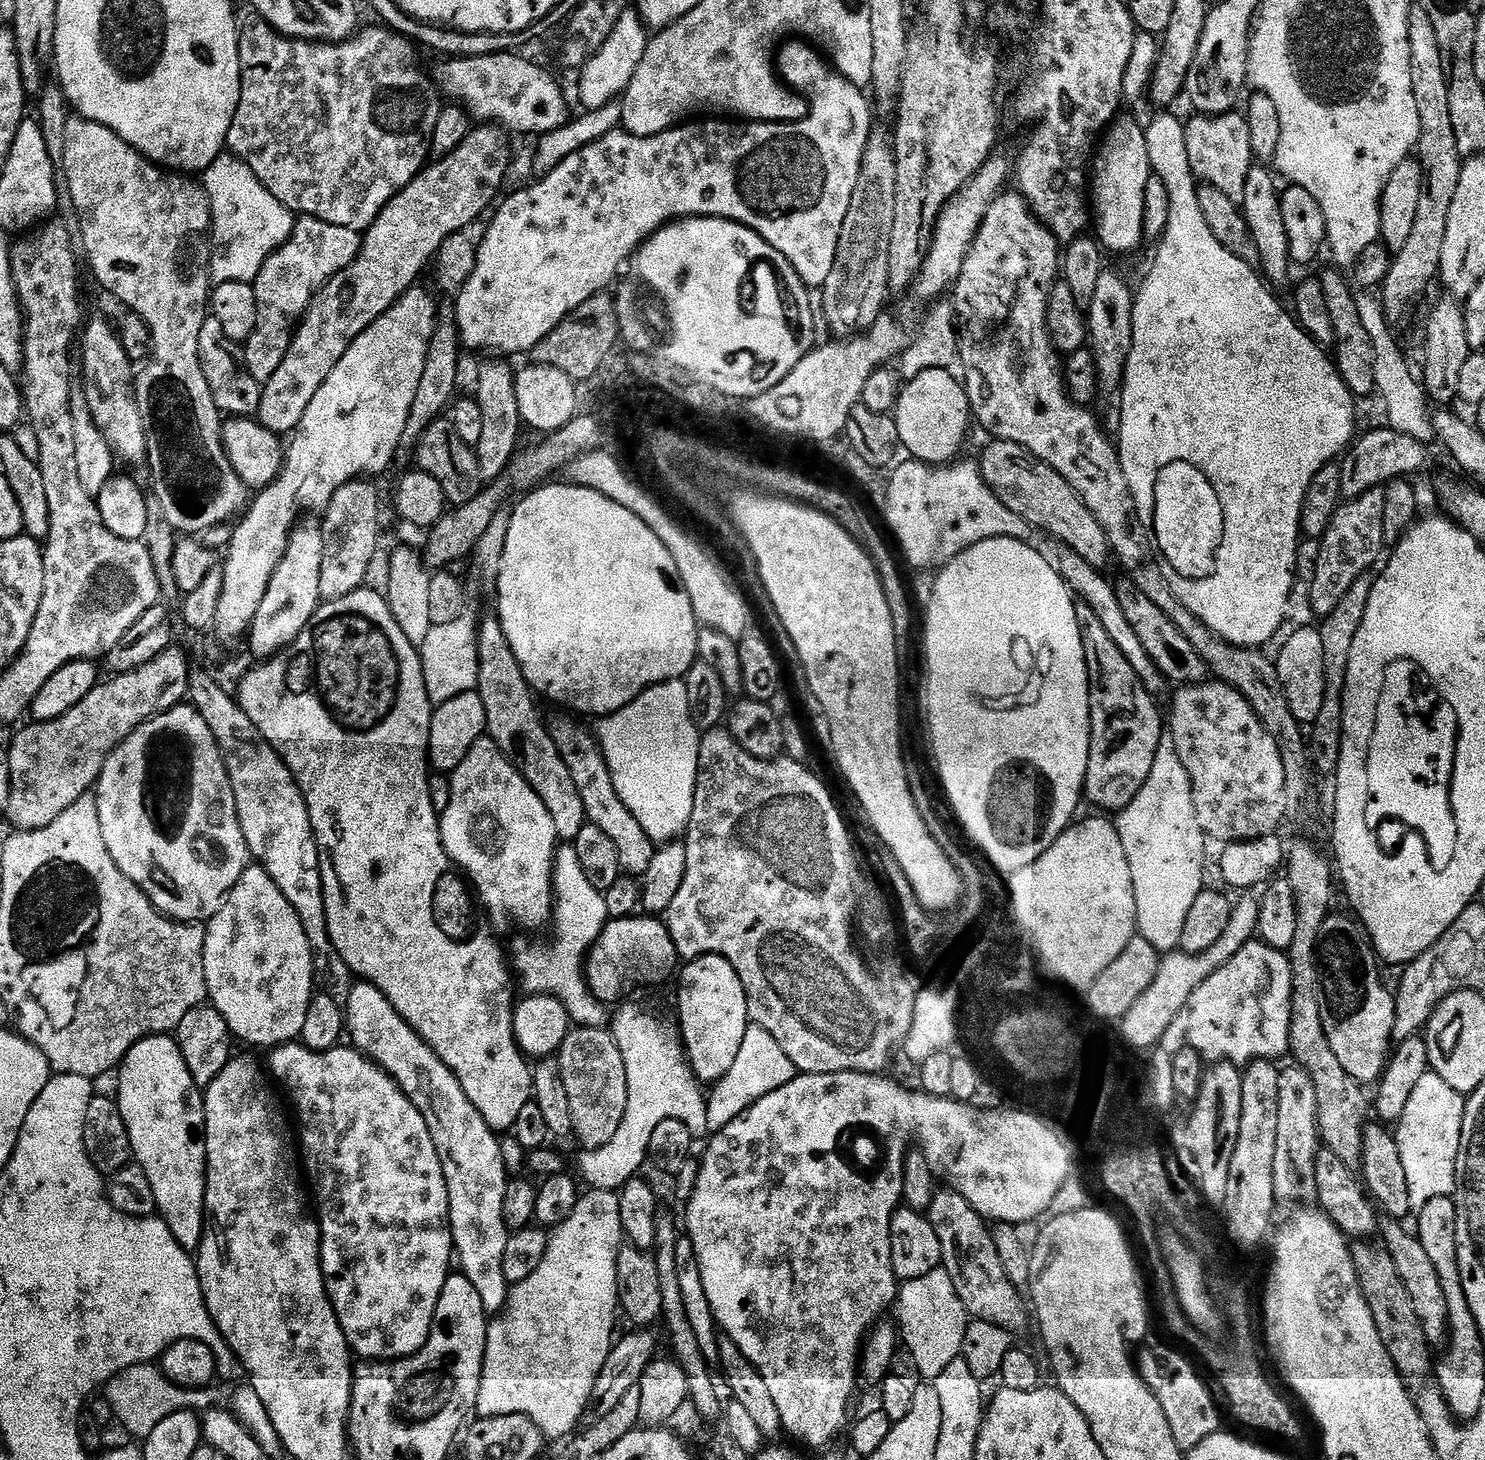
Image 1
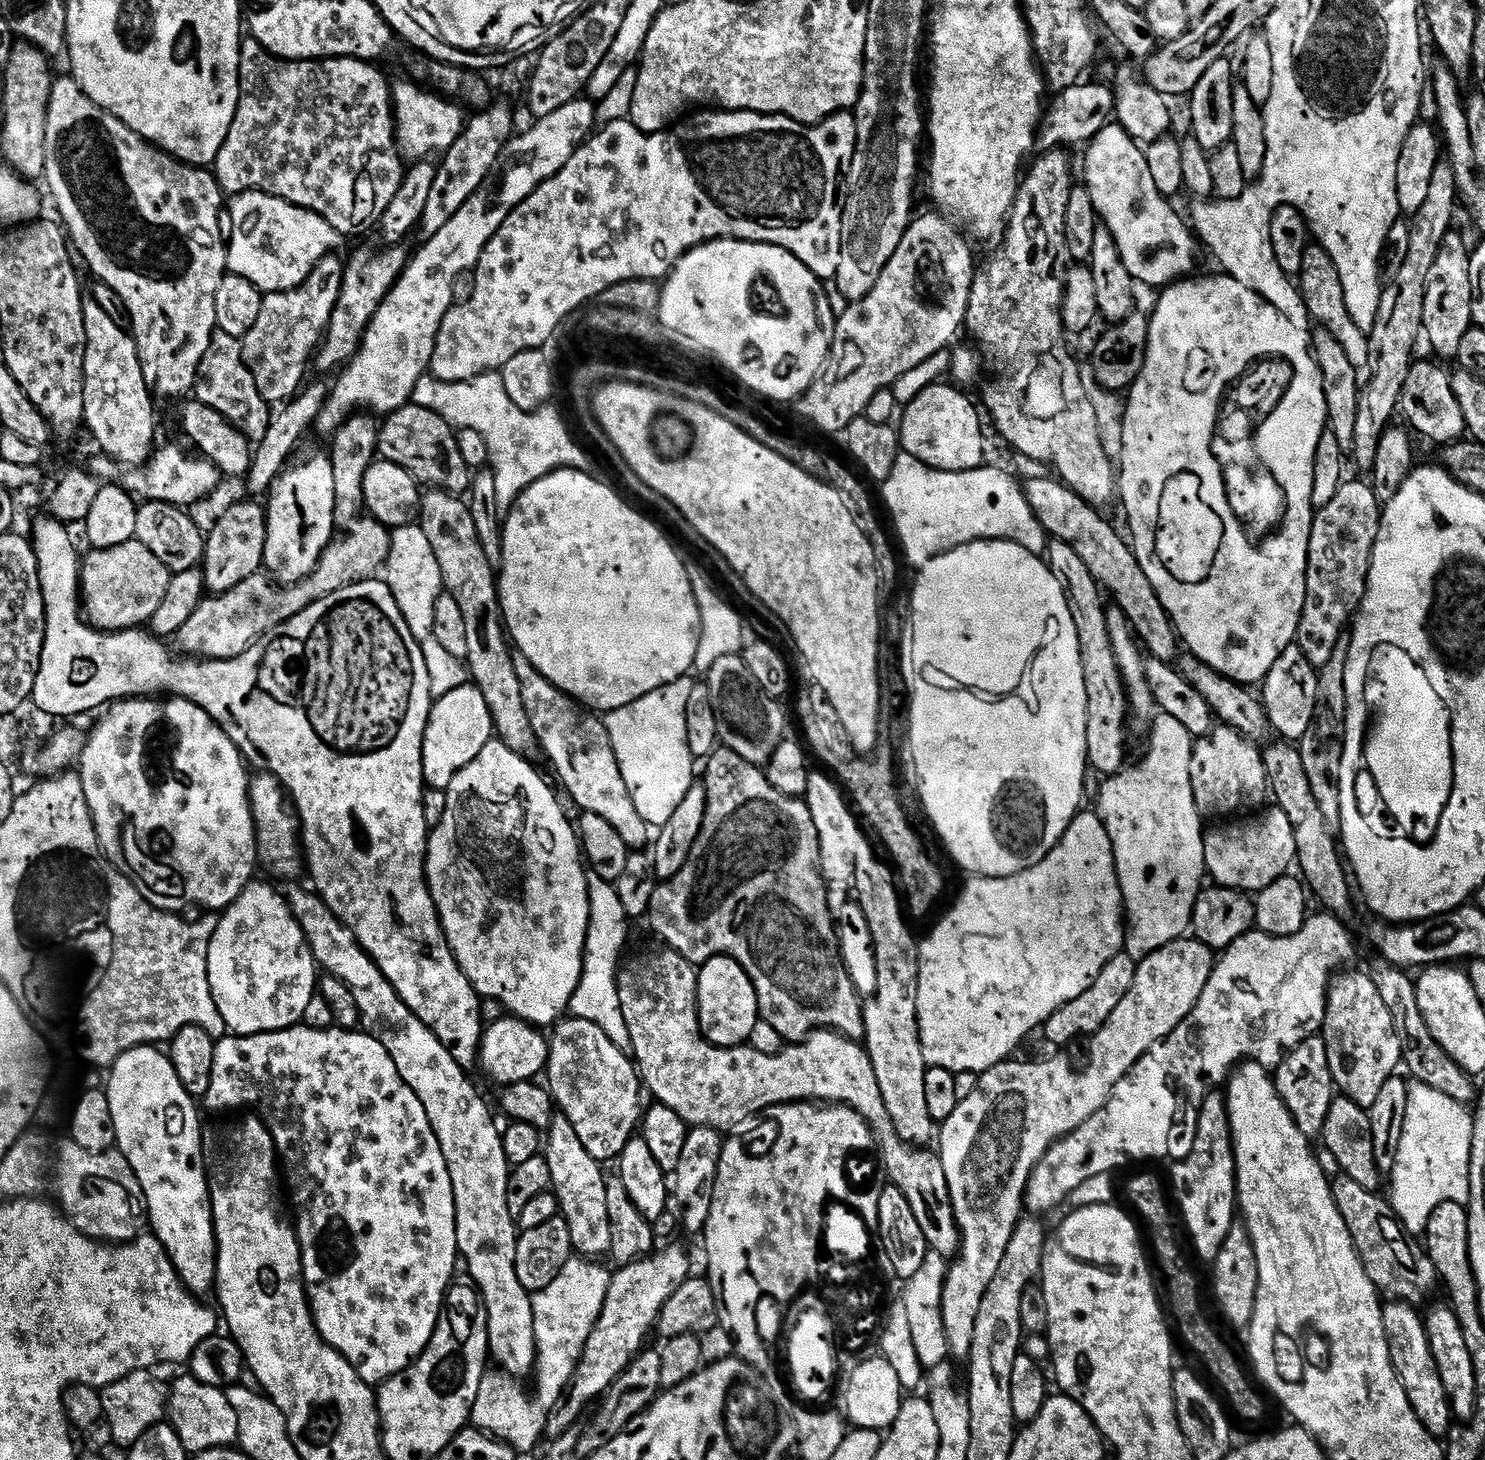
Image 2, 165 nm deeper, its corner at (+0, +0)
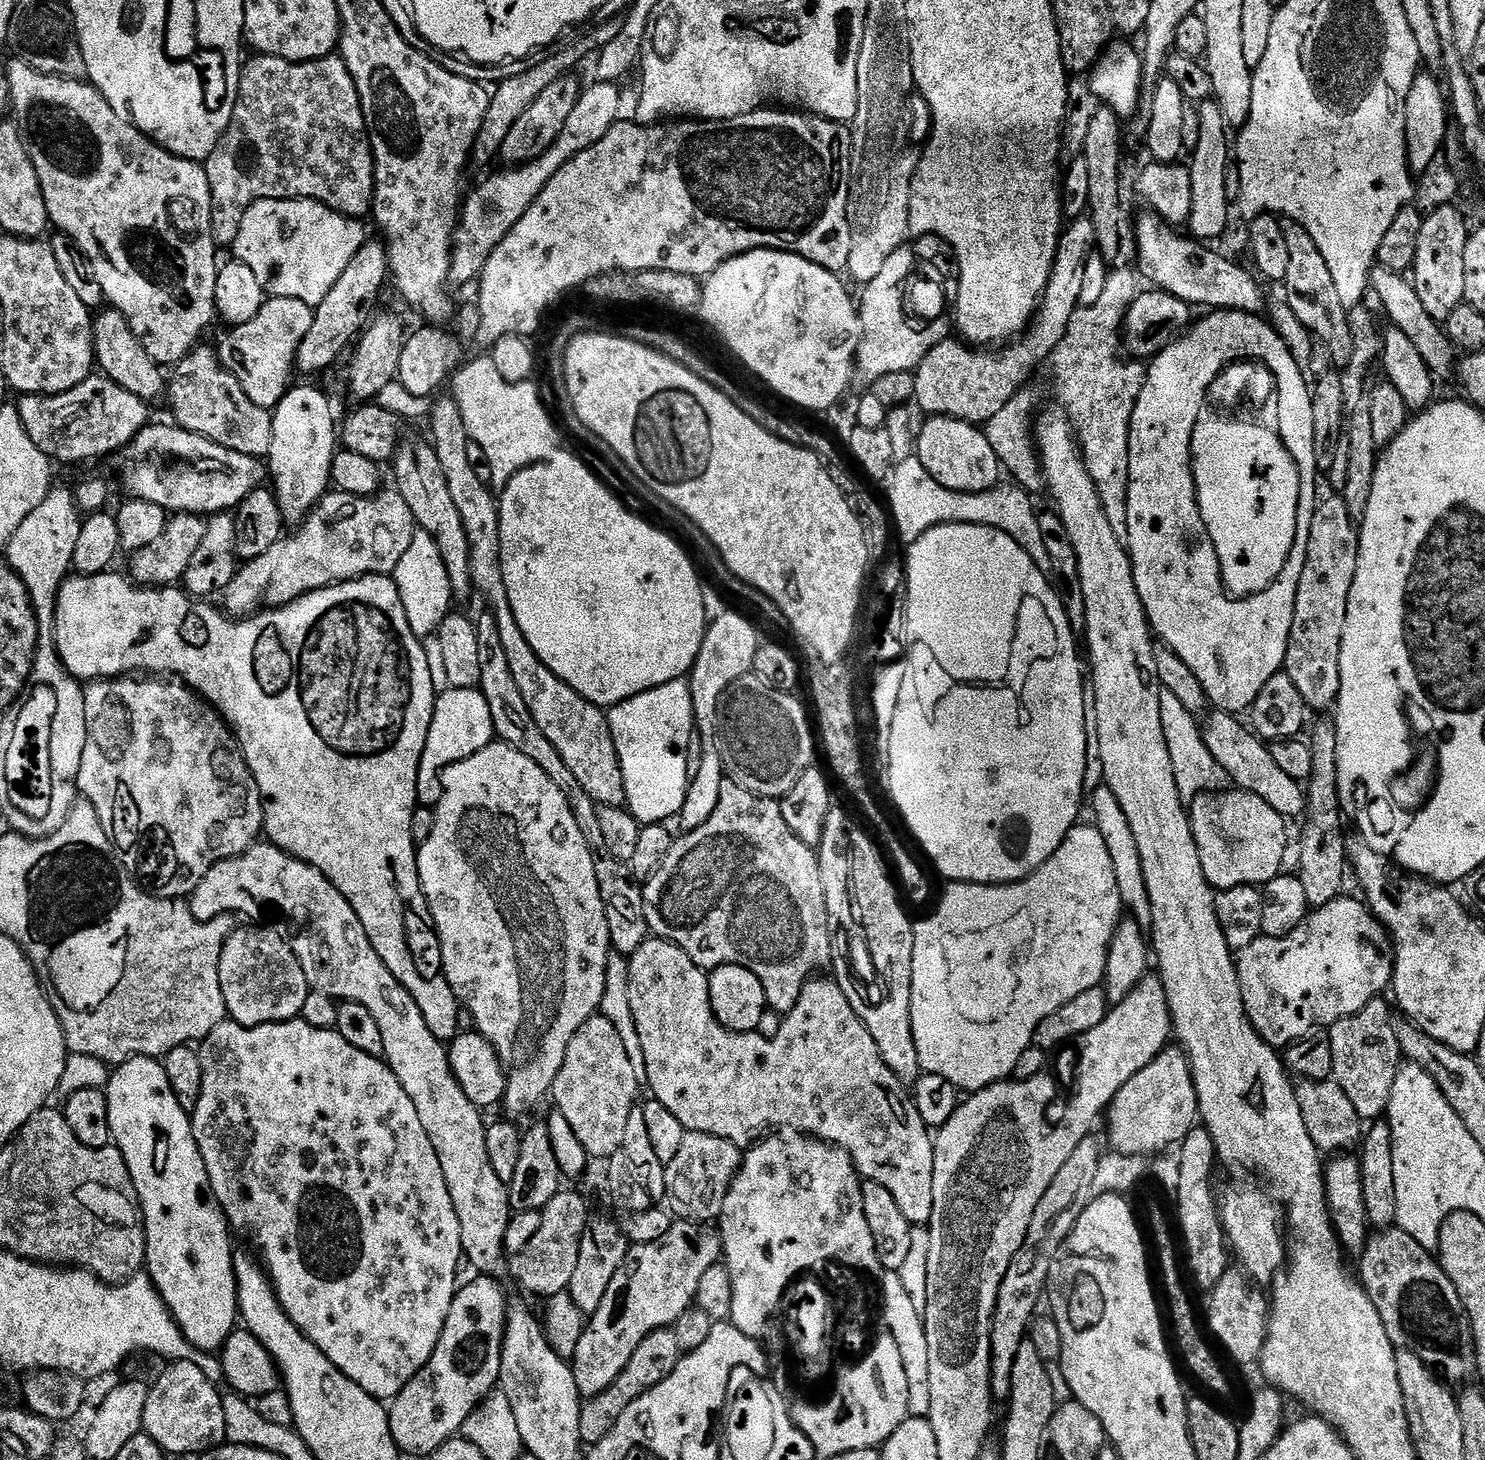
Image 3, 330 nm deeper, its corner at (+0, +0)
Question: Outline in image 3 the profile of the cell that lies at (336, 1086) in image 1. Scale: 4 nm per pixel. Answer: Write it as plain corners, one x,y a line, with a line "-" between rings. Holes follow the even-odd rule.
225,1018
221,1024
214,1026
214,1030
210,1030
208,1036
199,1041
198,1051
202,1062
202,1098
198,1098
198,1106
190,1114
194,1142
198,1142
202,1162
206,1162
206,1174
210,1174
210,1186
222,1206
229,1229
233,1233
239,1234
241,1232
242,1235
249,1236
256,1243
257,1250
264,1255
263,1267
271,1279
272,1286
276,1290
276,1297
280,1299
280,1304
290,1318
290,1322
294,1322
294,1326
298,1326
298,1330
302,1330
302,1334
306,1334
306,1338
310,1338
310,1342
314,1342
314,1346
318,1346
318,1350
322,1350
322,1354
326,1354
326,1358
330,1358
330,1362
334,1362
334,1366
338,1366
338,1370
342,1370
342,1374
346,1374
346,1378
350,1378
350,1382
362,1386
362,1390
366,1390
366,1394
370,1394
381,1402
395,1400
406,1386
406,1382
410,1382
410,1378
414,1378
414,1374
418,1374
418,1370
422,1370
422,1366
426,1366
426,1362
430,1362
430,1354
434,1354
434,1350
438,1346
442,1326
446,1326
450,1306
456,1297
458,1287
456,1275
460,1272
460,1260
462,1264
464,1256
462,1230
458,1226
458,1214
454,1214
454,1202
450,1198
450,1190
446,1186
446,1174
442,1174
442,1162
438,1162
434,1142
430,1142
430,1134
426,1134
426,1129
422,1127
422,1122
418,1118
418,1110
414,1110
414,1102
410,1098
410,1094
406,1094
406,1090
402,1090
402,1082
398,1082
392,1069
381,1057
371,1056
358,1050
355,1046
350,1046
350,1042
346,1042
346,1038
342,1038
342,1034
338,1034
334,1030
318,1030
299,1018
284,1020
280,1024
259,1024
253,1028
237,1024
231,1018

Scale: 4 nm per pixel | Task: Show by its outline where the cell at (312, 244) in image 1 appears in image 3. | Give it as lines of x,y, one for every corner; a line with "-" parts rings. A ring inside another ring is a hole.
268,298
250,322
235,325
229,331
232,333
218,344
222,366
242,382
242,388
254,406
275,410
278,402
282,402
293,383
298,346
302,346
302,340
309,333
310,322
314,322
313,305
298,302
298,298

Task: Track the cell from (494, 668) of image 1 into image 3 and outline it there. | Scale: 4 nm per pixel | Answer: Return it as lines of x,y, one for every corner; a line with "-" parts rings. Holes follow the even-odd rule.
405,439
396,449
395,464
395,491
406,498
406,506
410,506
417,525
429,532
434,542
438,542
438,550
442,550
442,562
446,562
446,574
450,574
453,597
457,601
470,599
474,596
470,566
472,547
466,538
466,526
462,526
462,514
458,514
458,506
454,506
450,482
446,482
446,473
442,470
442,462
438,462
438,454
427,439

